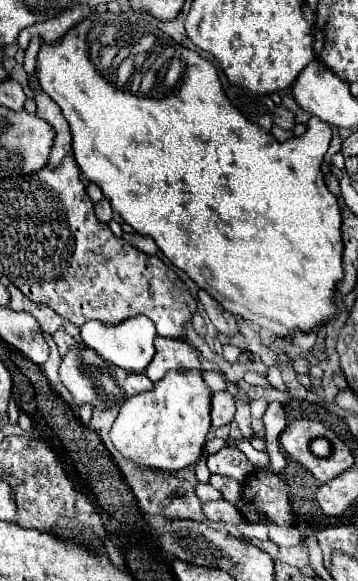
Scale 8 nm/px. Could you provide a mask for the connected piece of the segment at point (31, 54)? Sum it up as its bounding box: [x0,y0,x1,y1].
[24,35,42,75]

